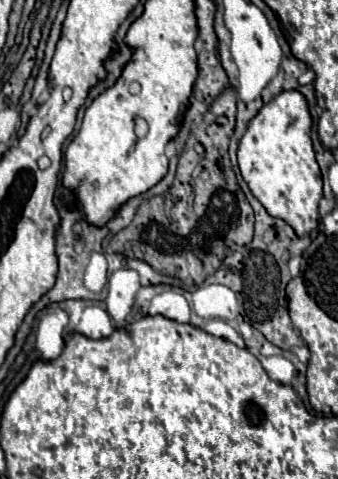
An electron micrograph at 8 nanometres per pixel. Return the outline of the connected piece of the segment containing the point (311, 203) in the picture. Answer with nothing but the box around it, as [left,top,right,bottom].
[238,91,322,237]

